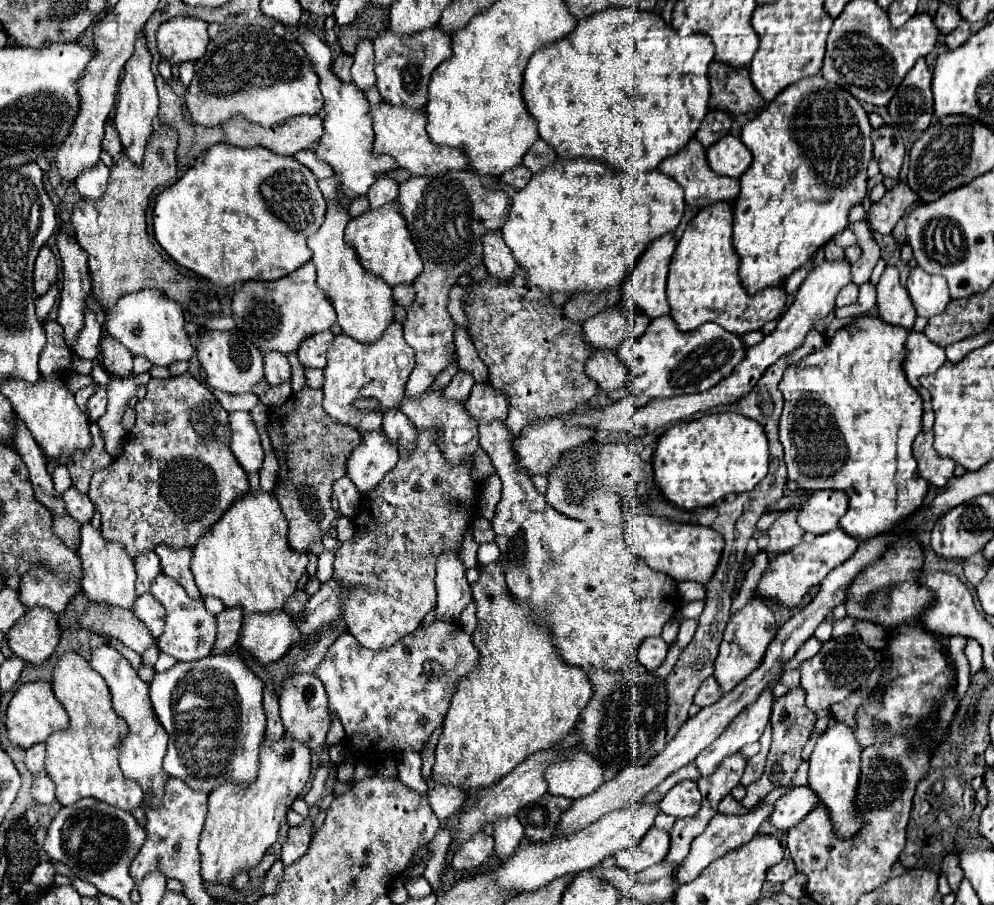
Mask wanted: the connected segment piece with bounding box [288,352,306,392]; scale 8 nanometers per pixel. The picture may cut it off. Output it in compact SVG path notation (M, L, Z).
M290 352L288 360L290 360L290 366L292 366L292 388L294 388L294 392L298 392L306 384L304 382L304 368L298 362L298 352Z

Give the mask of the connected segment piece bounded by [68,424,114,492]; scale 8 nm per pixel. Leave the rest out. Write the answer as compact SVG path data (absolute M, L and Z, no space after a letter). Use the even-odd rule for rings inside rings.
M96 424L90 426L90 434L92 434L92 446L90 450L78 450L70 464L70 476L72 476L72 484L80 490L80 492L88 492L88 484L90 484L90 474L94 470L100 470L104 466L108 466L114 458L104 450L104 440L100 436L100 428Z

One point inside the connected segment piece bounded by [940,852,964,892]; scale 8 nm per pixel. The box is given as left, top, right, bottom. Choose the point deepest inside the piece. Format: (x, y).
(949, 865)

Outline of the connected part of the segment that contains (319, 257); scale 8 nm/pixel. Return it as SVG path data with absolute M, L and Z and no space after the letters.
M330 202L324 224L318 228L316 234L308 238L308 248L312 250L312 262L316 264L316 282L332 300L342 332L358 342L370 344L382 336L382 332L394 318L394 298L392 288L384 280L362 268L356 248L344 242L344 228L350 220L352 216L342 202Z

